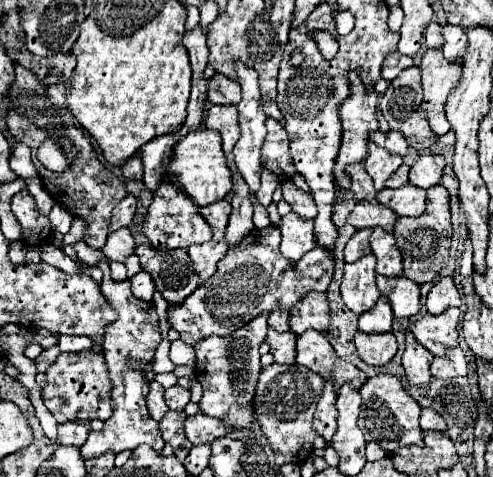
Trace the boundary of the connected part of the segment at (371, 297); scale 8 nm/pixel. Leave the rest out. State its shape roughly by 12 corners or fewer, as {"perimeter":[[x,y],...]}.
{"perimeter":[[373,255],[345,263],[341,297],[361,315],[381,297]]}

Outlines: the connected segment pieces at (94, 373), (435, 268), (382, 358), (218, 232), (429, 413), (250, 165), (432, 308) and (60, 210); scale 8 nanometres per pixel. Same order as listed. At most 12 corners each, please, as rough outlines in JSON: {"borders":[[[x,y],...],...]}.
{"borders":[[[61,353],[43,403],[57,421],[109,419],[103,353]],[[443,185],[417,219],[393,231],[405,277],[437,281],[449,261],[451,211]],[[357,331],[359,357],[375,367],[397,353],[393,333],[367,335]],[[229,201],[199,207],[213,229],[213,241],[225,235],[231,213]],[[433,409],[421,411],[423,431],[445,431],[447,425]],[[235,59],[243,89],[237,105],[241,137],[235,165],[259,189],[259,149],[265,139],[265,111],[259,103],[257,71]],[[443,277],[427,293],[427,311],[439,315],[459,307],[461,295],[451,277]],[[61,203],[49,213],[53,231],[71,227],[73,215]]]}

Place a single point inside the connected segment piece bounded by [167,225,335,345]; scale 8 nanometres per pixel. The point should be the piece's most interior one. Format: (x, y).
(254, 277)

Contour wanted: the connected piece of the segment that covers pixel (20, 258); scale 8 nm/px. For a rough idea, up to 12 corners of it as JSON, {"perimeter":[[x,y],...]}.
{"perimeter":[[23,241],[9,245],[9,261],[13,265],[25,263],[27,245]]}

